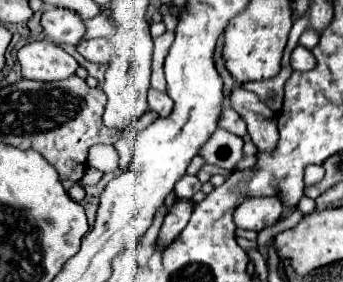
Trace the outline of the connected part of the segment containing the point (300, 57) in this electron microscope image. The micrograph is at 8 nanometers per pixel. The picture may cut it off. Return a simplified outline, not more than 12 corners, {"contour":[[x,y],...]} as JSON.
{"contour":[[296,45],[290,55],[294,71],[314,69],[314,59],[310,49]]}

